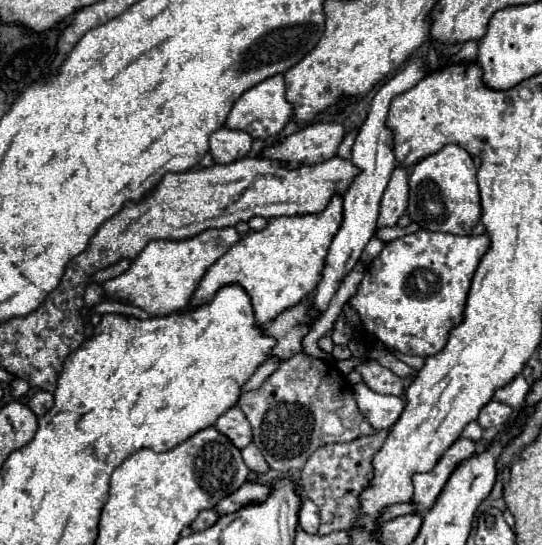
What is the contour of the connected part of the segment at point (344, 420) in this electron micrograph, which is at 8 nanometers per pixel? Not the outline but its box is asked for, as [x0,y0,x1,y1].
[238,354,374,474]

